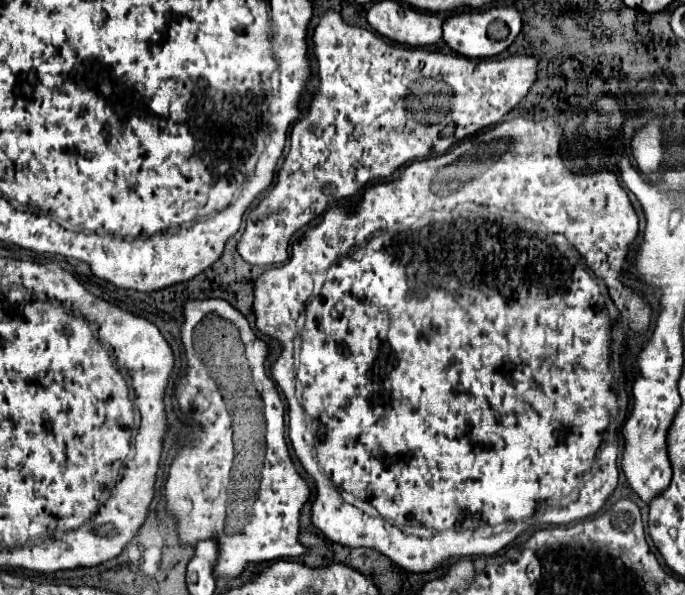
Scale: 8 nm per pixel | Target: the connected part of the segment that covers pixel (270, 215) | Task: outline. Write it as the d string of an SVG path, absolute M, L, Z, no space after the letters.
M326 10L312 34L314 56L318 60L320 88L308 112L298 118L290 132L290 150L276 174L276 184L250 210L246 228L236 244L238 254L252 266L284 264L288 260L290 238L312 220L322 216L330 206L344 198L356 196L366 184L392 178L404 164L424 158L432 152L444 154L456 140L476 136L500 122L536 82L538 60L528 54L510 58L474 59L438 50L406 48L380 34L346 24L340 12Z

